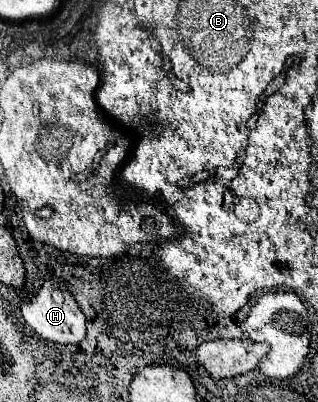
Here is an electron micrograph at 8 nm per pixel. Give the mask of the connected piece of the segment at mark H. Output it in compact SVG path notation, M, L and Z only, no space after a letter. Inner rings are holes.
M46 278L40 292L28 304L22 304L22 318L46 340L60 344L80 344L86 336L86 318L70 290L56 278Z

